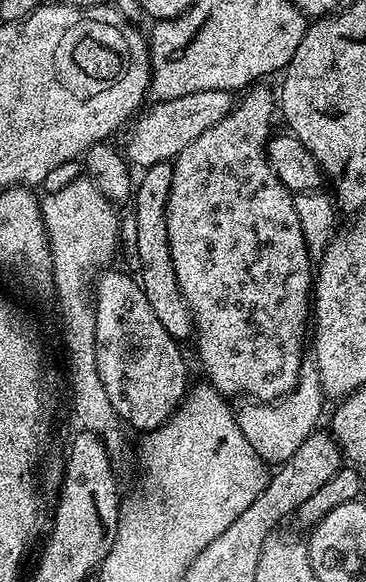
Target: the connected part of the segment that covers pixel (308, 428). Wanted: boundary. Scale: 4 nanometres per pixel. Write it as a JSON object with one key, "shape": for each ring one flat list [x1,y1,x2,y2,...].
{"shape":[[307,366,299,373,297,386,287,396,270,402,240,403,243,405,238,405,235,417,249,446,253,446,253,450,257,450,257,454,261,454,261,458,267,461,268,465,280,466,292,458,297,448,316,431,319,408,315,404,324,403,324,400,319,372,314,366]]}

